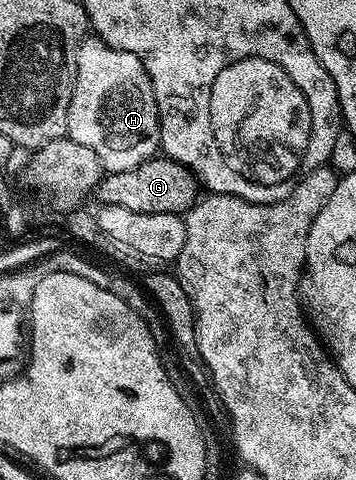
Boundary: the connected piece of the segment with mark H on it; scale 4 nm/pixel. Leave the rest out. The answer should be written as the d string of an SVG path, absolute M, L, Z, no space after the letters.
M93 35L83 40L76 55L76 83L68 107L66 136L76 143L84 143L84 147L92 147L107 174L136 168L159 152L156 95L148 71L144 71L144 63L140 63L136 55L120 51Z

